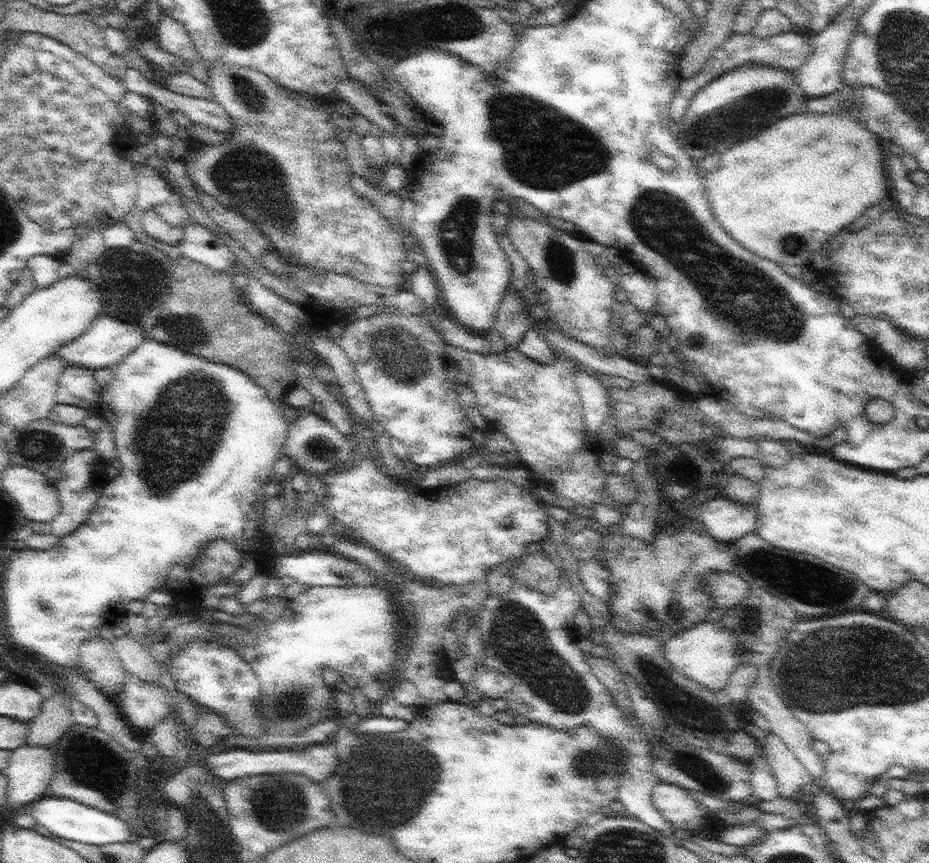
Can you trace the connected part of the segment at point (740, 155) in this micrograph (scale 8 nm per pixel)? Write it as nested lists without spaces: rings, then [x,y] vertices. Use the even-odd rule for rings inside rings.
[[[847,96],[845,106],[842,110],[834,112],[800,112],[767,127],[761,133],[758,133],[752,138],[736,143],[732,148],[724,151],[721,154],[721,165],[718,170],[707,173],[706,192],[708,200],[710,200],[710,208],[716,216],[717,222],[726,230],[727,234],[732,234],[736,243],[748,248],[750,252],[758,254],[768,260],[772,260],[778,264],[790,264],[790,266],[801,266],[807,268],[808,260],[816,251],[820,250],[828,240],[831,240],[836,234],[839,234],[844,227],[852,224],[858,216],[862,216],[867,208],[874,206],[887,198],[889,186],[884,178],[884,166],[886,165],[886,156],[882,154],[880,142],[876,142],[878,136],[874,132],[870,132],[870,128],[866,128],[858,116],[854,116],[856,108],[861,104],[857,99],[850,99]]]

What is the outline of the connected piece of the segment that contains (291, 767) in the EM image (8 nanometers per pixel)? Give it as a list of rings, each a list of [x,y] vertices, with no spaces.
[[[320,744],[304,750],[292,750],[292,752],[248,752],[248,750],[232,750],[232,752],[220,752],[212,754],[206,760],[206,769],[214,775],[222,778],[224,782],[240,777],[249,777],[264,773],[298,773],[316,782],[325,784],[328,777],[336,771],[338,765],[338,752],[332,744]]]

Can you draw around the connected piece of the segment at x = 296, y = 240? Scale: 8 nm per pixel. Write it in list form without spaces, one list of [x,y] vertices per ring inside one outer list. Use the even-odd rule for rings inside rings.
[[[216,61],[208,64],[208,76],[210,76],[208,84],[214,92],[215,100],[228,111],[228,115],[232,117],[232,125],[236,127],[236,130],[230,132],[223,143],[202,146],[200,150],[193,149],[192,152],[188,152],[188,156],[184,156],[186,172],[192,179],[192,182],[196,183],[196,187],[200,187],[203,194],[216,198],[220,203],[224,203],[224,206],[236,209],[238,213],[242,213],[250,221],[254,221],[263,231],[263,234],[271,240],[274,249],[280,255],[284,255],[284,259],[288,259],[289,263],[300,263],[308,267],[310,271],[314,271],[314,273],[332,271],[342,275],[352,275],[352,277],[360,279],[360,281],[368,285],[396,288],[400,283],[406,282],[408,277],[402,271],[402,262],[408,260],[408,251],[404,247],[403,236],[392,228],[392,225],[378,210],[378,207],[374,206],[374,203],[354,190],[350,182],[350,177],[353,174],[352,166],[348,164],[346,147],[343,142],[337,139],[338,130],[336,129],[335,122],[330,120],[330,108],[319,106],[318,109],[308,109],[296,105],[292,98],[294,94],[278,84],[278,81],[272,80],[267,74],[256,70],[256,68],[230,65],[222,61]]]

